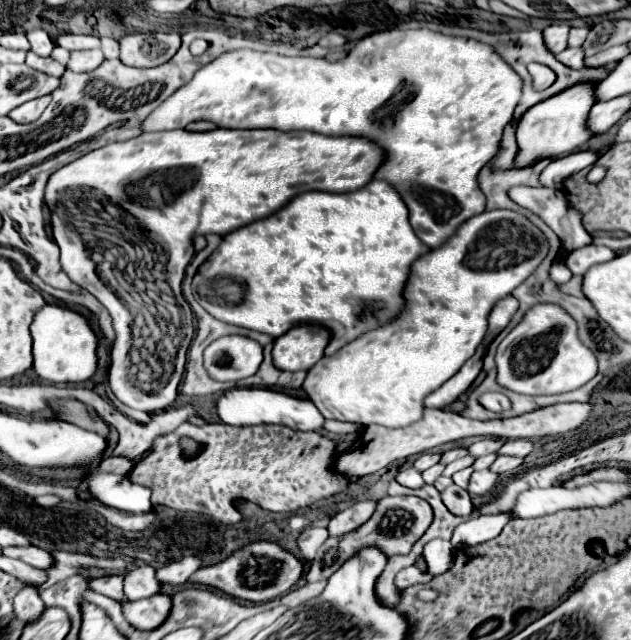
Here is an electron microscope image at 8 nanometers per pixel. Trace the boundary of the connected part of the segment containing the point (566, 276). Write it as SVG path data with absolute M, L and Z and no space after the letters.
M565 258L553 262L553 266L551 266L551 278L553 278L557 284L565 284L565 282L569 282L571 276L573 276L573 272L565 266Z

